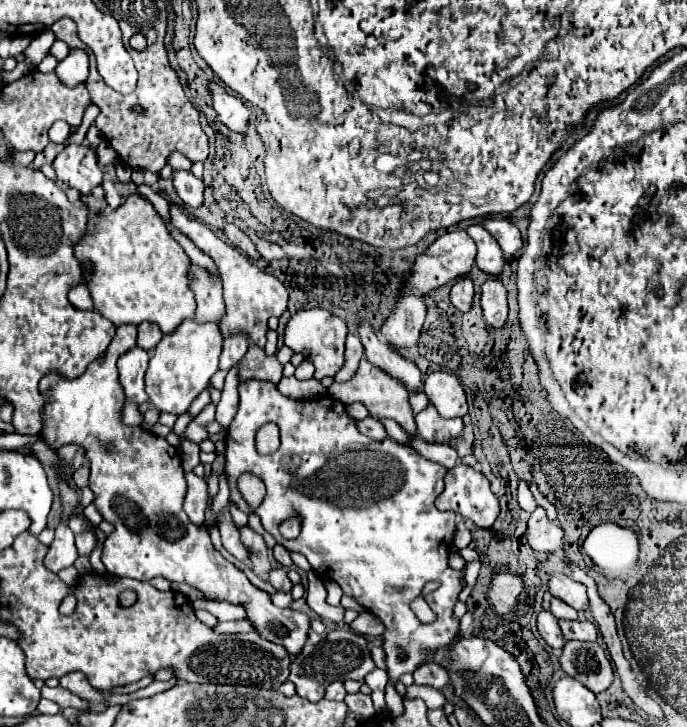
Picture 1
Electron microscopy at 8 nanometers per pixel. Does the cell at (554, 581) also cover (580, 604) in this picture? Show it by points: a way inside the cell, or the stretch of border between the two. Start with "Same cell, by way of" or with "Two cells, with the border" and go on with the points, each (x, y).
Same cell, by way of (570, 588)

